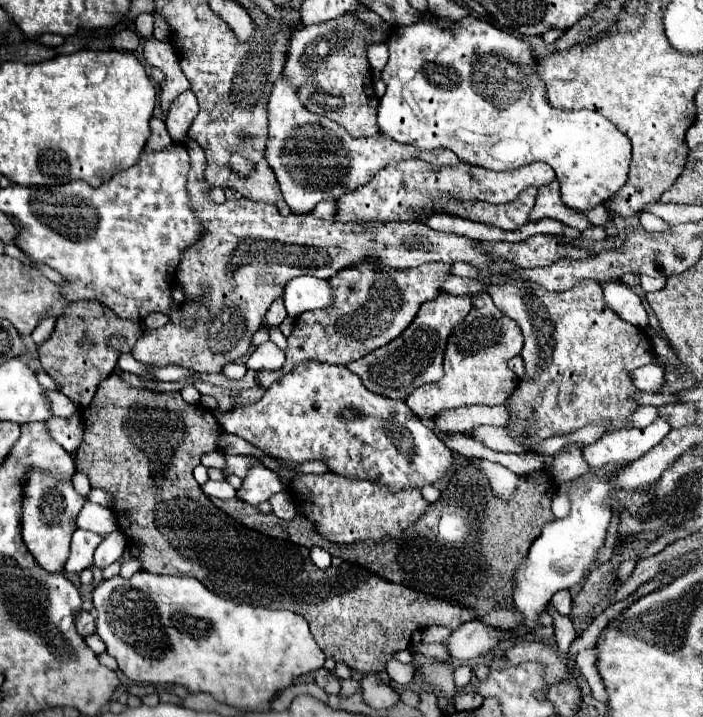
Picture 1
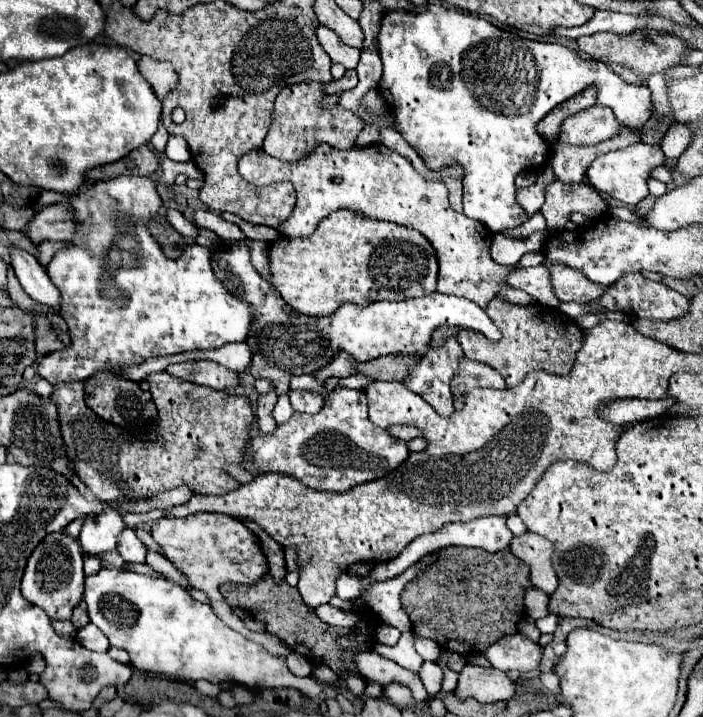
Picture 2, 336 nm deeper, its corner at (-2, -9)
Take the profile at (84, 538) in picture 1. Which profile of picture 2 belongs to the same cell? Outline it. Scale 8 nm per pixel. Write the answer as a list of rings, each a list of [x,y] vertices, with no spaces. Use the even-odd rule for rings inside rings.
[[[103,508],[99,514],[85,516],[79,544],[87,554],[105,554],[117,546],[119,534],[127,526],[115,508]]]

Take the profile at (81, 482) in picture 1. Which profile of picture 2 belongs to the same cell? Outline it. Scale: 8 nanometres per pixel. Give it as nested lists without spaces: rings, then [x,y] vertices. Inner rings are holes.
[[[125,528],[123,534],[119,536],[119,546],[117,546],[117,550],[121,552],[121,556],[123,556],[127,562],[145,562],[147,548],[145,548],[145,544],[137,538],[135,530],[131,530],[131,528]]]

